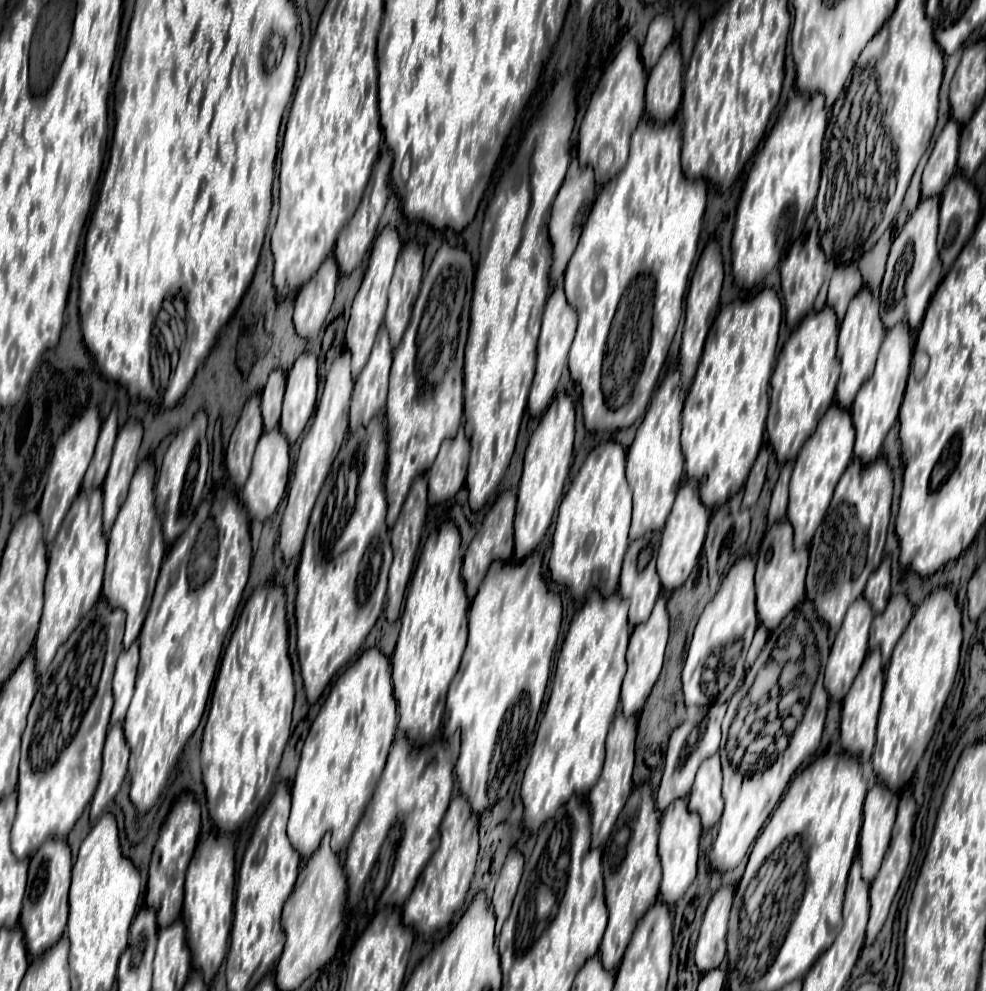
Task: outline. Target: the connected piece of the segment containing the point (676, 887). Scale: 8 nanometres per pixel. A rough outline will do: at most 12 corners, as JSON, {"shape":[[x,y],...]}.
{"shape":[[677,798],[661,818],[661,900],[675,904],[697,874],[699,814]]}

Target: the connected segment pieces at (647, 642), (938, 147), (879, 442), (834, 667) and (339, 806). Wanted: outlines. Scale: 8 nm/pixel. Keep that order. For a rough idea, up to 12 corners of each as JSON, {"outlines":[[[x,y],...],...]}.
{"outlines":[[[661,592],[635,626],[621,686],[625,716],[641,712],[663,666],[669,636]],[[961,126],[941,130],[923,170],[923,196],[939,196],[957,170]],[[887,328],[851,404],[855,456],[869,464],[899,414],[913,332]],[[853,602],[831,646],[827,690],[843,700],[867,654],[871,604]],[[377,646],[335,680],[301,750],[287,838],[337,854],[383,772],[397,706]]]}

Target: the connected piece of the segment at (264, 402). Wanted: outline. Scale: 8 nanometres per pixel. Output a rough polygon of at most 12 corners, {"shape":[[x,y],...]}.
{"shape":[[275,368],[261,392],[265,430],[279,424],[285,372]]}

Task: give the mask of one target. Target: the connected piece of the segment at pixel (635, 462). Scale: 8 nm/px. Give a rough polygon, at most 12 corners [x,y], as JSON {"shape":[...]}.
{"shape":[[667,370],[627,450],[629,536],[663,530],[683,480],[683,386]]}

